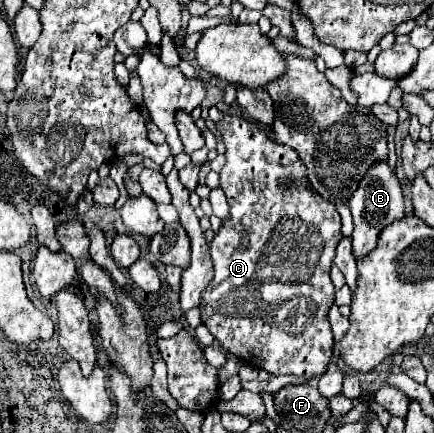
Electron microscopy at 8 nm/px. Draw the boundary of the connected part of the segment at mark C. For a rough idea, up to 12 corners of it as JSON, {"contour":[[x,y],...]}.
{"contour":[[225,115],[201,321],[271,375],[333,357],[341,217]]}

